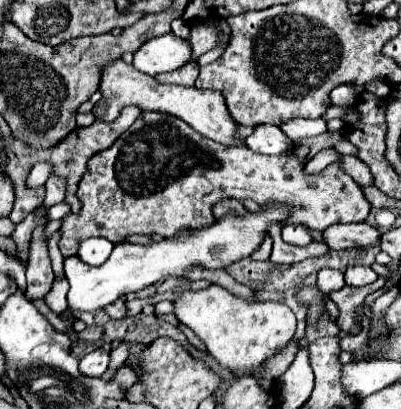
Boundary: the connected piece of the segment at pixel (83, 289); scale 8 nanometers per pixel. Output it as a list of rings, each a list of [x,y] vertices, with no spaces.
[[[269,203],[259,213],[247,211],[245,215],[225,215],[215,219],[207,229],[185,229],[173,237],[149,243],[117,243],[111,257],[99,265],[89,267],[77,257],[65,259],[65,277],[71,283],[69,289],[69,311],[95,311],[117,301],[119,297],[145,289],[153,283],[161,283],[167,277],[185,277],[193,267],[203,269],[227,269],[229,265],[249,257],[261,247],[269,235],[271,225],[287,225],[291,219],[291,207],[285,203]]]

